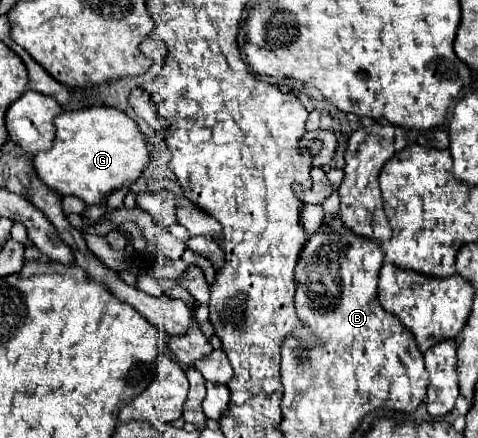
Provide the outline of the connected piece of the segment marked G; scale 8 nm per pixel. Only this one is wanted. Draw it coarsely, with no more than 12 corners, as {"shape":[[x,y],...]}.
{"shape":[[115,108],[55,116],[39,180],[101,206],[151,158]]}

